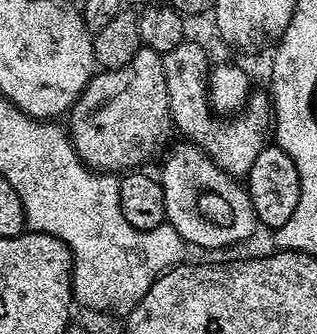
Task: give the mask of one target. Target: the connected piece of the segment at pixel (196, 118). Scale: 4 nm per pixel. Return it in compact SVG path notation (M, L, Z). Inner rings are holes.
M183 42L174 50L170 50L163 55L162 70L166 70L166 94L168 95L168 114L177 133L181 132L181 137L187 138L191 143L200 148L216 163L217 168L227 172L229 176L237 178L247 177L250 166L254 166L254 158L266 147L267 138L270 136L270 96L267 91L253 91L248 97L246 113L248 120L241 124L223 124L221 117L214 111L208 98L208 78L210 75L210 63L208 56L196 44Z

